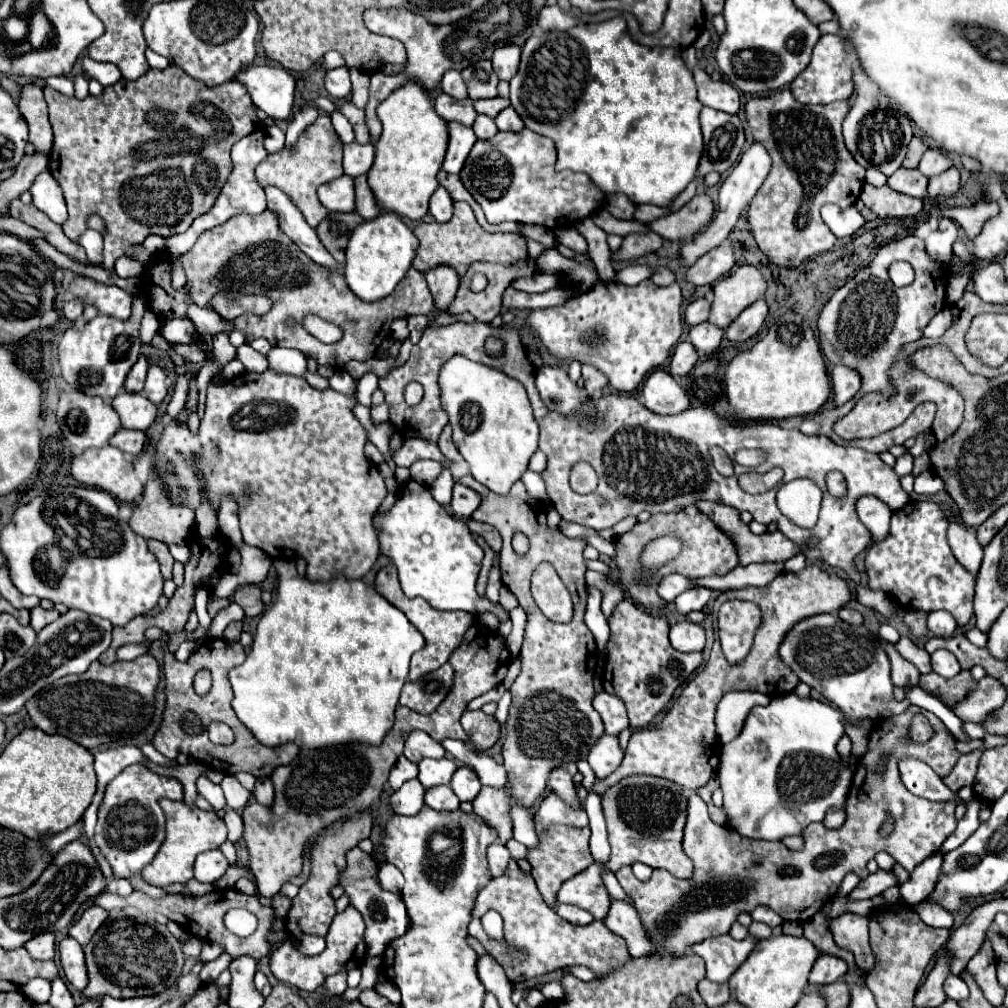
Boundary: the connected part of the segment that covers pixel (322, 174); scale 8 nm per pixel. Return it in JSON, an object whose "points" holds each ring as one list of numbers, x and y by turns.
{"points":[[321,115,297,141,295,151,279,151,269,155,259,167,257,167,257,175,259,175,259,183,261,185,277,185,283,193,287,193,295,207,305,215,305,221,313,227,319,225,319,221,323,221,323,217,327,217,327,209,319,203,317,199,317,187,323,183,329,183,337,177,343,175,343,167,341,167,341,153,343,153,343,143,339,141,339,135,335,133,329,115]]}

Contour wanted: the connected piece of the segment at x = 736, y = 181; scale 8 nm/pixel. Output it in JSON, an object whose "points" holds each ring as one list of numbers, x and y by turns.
{"points":[[753,143,741,157,739,165,731,171,731,175,723,181,721,189,719,189,719,211,715,213,715,219,711,221,711,225,707,225,699,235,695,235,693,239,689,241,683,241,681,245,681,261,685,265,693,265,701,255,705,255,709,249,713,249,715,245,721,245,727,235,731,233,731,229,735,227,741,211,751,203,751,199,755,197,755,191,761,187,763,179,767,177,771,169,771,157,769,153,765,151,765,147,761,143]]}

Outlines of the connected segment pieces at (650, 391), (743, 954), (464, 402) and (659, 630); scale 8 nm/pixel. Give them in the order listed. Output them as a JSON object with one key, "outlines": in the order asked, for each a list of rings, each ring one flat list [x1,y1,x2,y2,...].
{"outlines":[[[663,369,653,371,643,383,643,405,659,415,675,415,689,407,689,397,683,387]],[[727,933,727,935,705,939,699,945,693,945,693,951,705,959,709,981,727,983,727,979,749,957,757,941,759,939,753,935,747,935,743,941,737,941]],[[455,355,439,371,441,405,453,427,453,441,471,467,471,475,491,491,505,495,527,471,531,455,537,451,539,429,533,417,527,391,505,373]],[[623,599,611,619,609,657,603,673,603,689,625,701,629,725,633,729,647,727,671,701,675,689,703,663,703,653,679,653,669,643,667,619,659,613,651,615,631,599]]]}

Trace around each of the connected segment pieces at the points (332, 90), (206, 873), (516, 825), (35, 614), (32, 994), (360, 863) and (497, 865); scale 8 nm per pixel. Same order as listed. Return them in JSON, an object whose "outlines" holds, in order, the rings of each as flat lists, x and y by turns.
{"outlines":[[[337,67,325,75,325,89,331,97,347,97,351,93,351,81,349,81,349,69]],[[219,849,205,851,195,861,195,879,201,883,215,883,225,875,227,869,229,869,229,861]],[[513,807,511,817,513,817,513,839,517,839,527,847,535,847,539,843,539,837,533,829,533,819,529,811,521,807]],[[35,607,35,609,31,609,31,627,39,633,45,625,53,623,57,617,59,617,59,613,57,613,55,609,45,611,45,609,41,609,41,607]],[[37,977,37,979,31,979,29,983,25,983,21,987,21,991,35,1003,46,1003,51,995,51,983,47,979]],[[353,847,349,851,349,865,343,875,349,875,345,879,345,893,349,895,349,901,353,907,357,907,365,919,365,943,369,955,381,955,387,945,405,933,409,929,411,919,407,917,407,907,403,905,401,895,395,895,391,891,383,891,375,879,377,875,377,863,369,857,369,853,363,853,359,847]],[[493,843,487,847,487,861,489,861,489,871,493,877,499,877,505,873,505,867,507,867,507,861,509,861,509,851,505,845,499,845,499,843]]]}

